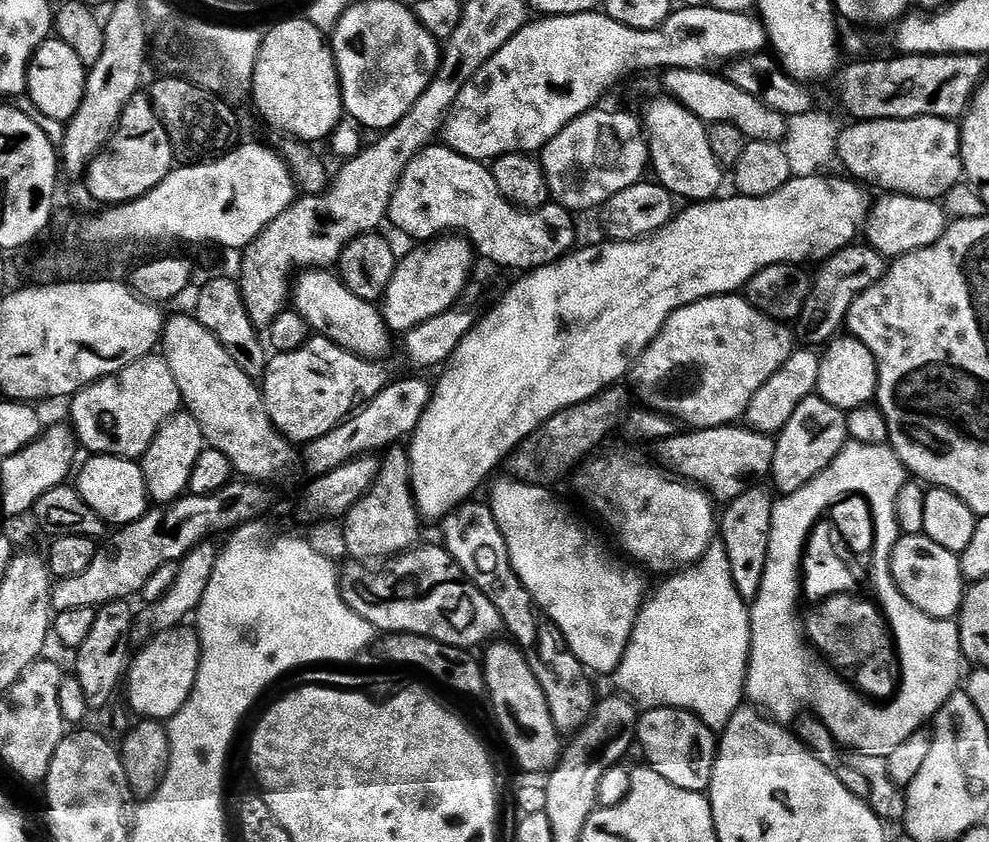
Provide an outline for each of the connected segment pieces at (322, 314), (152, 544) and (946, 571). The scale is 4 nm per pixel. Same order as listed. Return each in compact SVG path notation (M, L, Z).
M308 270L303 273L300 281L297 279L294 284L295 311L306 318L309 329L313 333L333 340L339 348L359 356L363 360L380 362L387 354L393 337L389 328L384 323L381 309L376 304L366 302L358 298L348 287L340 281L339 275L328 270Z
M186 494L170 504L153 507L132 524L123 525L112 537L97 547L92 561L76 576L57 579L52 589L51 603L56 612L95 608L143 593L146 582L158 566L176 564L189 553L186 551Z
M902 534L889 548L888 570L897 589L911 605L930 617L948 620L957 617L965 594L959 557L934 542L929 536Z

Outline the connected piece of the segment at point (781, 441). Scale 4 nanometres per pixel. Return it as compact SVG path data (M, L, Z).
M819 394L805 397L798 402L784 428L775 437L776 449L770 476L776 479L776 492L785 494L805 487L830 466L849 440L847 415L841 409L823 400Z

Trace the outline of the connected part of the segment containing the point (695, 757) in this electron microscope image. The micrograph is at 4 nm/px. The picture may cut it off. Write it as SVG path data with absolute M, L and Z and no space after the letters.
M680 708L645 709L637 719L634 734L647 758L647 765L657 770L662 778L695 792L705 793L711 787L718 740L712 729L692 712Z

